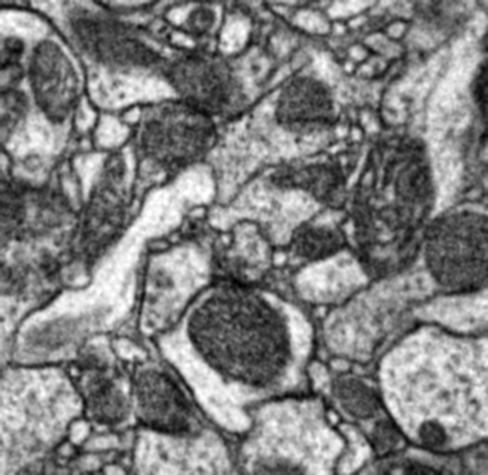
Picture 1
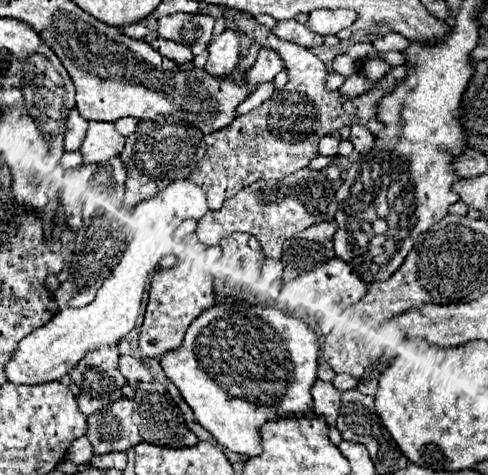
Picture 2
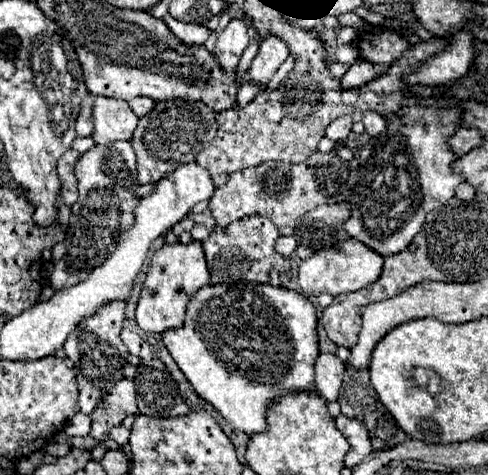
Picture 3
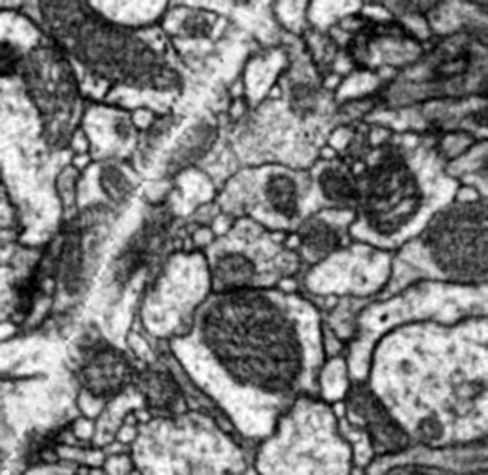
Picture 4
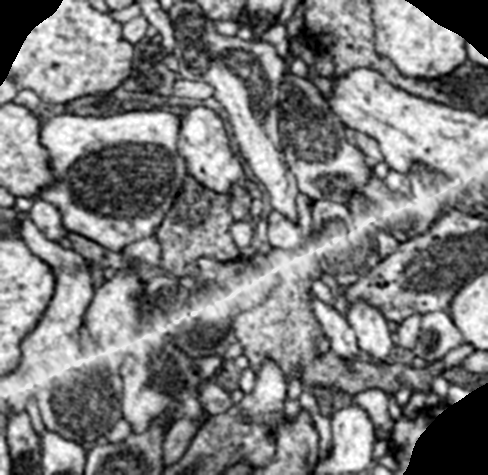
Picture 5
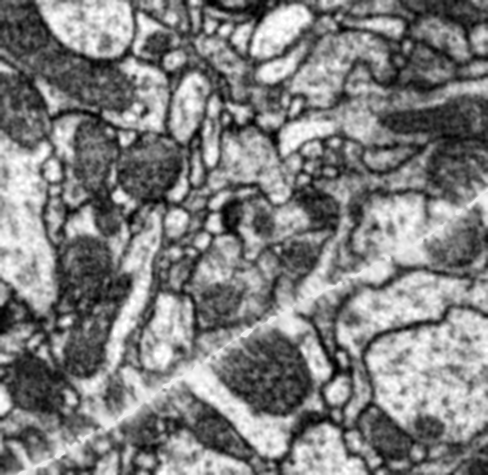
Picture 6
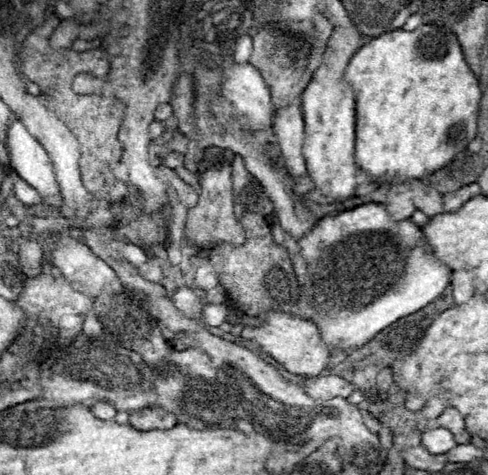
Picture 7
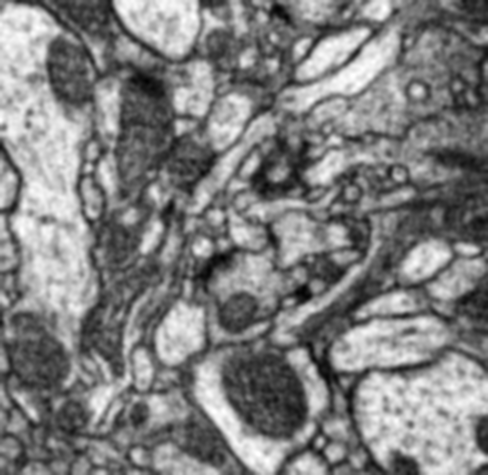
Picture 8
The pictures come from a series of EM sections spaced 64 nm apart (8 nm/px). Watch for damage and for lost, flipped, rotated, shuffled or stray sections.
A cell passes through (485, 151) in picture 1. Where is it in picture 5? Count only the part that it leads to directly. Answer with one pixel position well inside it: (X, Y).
(177, 438)

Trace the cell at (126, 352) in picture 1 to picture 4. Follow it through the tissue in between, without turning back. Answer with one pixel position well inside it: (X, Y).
(143, 352)

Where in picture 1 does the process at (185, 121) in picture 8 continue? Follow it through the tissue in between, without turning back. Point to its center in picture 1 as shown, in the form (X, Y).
(132, 116)

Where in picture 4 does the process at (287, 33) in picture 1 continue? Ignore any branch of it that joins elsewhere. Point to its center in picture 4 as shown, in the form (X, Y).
(261, 75)

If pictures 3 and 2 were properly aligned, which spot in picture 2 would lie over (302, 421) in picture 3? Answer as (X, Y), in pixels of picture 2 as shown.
(304, 448)

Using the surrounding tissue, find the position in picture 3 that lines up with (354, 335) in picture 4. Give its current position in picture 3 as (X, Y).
(351, 332)

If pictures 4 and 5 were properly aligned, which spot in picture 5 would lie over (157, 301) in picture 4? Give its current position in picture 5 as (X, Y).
(221, 131)

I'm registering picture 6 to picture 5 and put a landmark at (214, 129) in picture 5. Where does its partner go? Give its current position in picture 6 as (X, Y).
(146, 339)

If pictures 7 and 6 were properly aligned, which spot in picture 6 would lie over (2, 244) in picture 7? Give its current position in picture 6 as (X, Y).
(183, 28)

